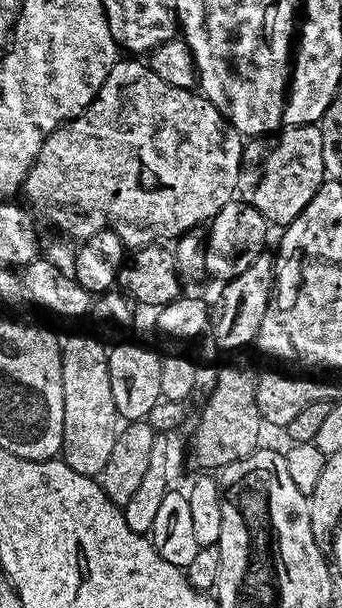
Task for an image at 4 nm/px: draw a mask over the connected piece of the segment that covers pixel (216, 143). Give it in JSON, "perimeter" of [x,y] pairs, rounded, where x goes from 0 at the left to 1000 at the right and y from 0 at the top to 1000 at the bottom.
{"perimeter":[[[345,97],[336,104],[319,107],[310,130],[298,137],[287,156],[263,169],[263,176],[251,176],[251,183],[240,183],[240,189],[228,189],[216,196],[196,199],[187,206],[170,207],[129,230],[123,248],[111,248],[111,255],[99,262],[99,268],[70,296],[64,324],[73,324],[67,329],[79,332],[91,349],[108,359],[126,360],[132,357],[158,375],[178,377],[187,382],[178,385],[190,391],[243,393],[301,377],[319,377],[345,385],[357,393],[357,400],[377,411],[395,413],[418,410],[424,403],[488,398],[488,390],[520,393],[532,385],[553,383],[558,377],[617,365],[632,350],[649,347],[655,336],[693,322],[696,313],[690,303],[696,301],[696,288],[702,286],[702,270],[708,268],[716,234],[708,230],[705,220],[693,219],[667,204],[667,194],[652,192],[637,183],[637,176],[626,176],[626,169],[614,169],[594,153],[500,141],[497,137],[485,137],[482,132],[468,130],[418,99],[374,99],[386,100]]]}

